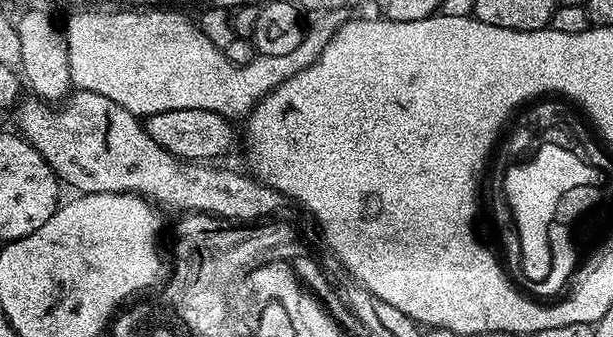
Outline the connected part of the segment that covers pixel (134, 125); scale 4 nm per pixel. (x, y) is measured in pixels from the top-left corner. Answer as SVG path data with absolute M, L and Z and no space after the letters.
M77 89L58 106L62 106L58 111L53 108L56 106L48 102L36 97L29 98L22 98L19 103L21 112L17 115L17 123L21 126L20 134L43 156L58 180L66 188L74 187L74 192L92 195L127 191L130 195L140 195L142 199L149 200L161 209L170 207L173 211L179 211L178 213L206 212L218 220L236 221L241 225L268 220L268 215L277 215L281 211L283 197L275 189L254 179L252 174L244 170L228 171L225 167L211 167L215 165L177 158L151 139L138 116L111 101L111 97Z

